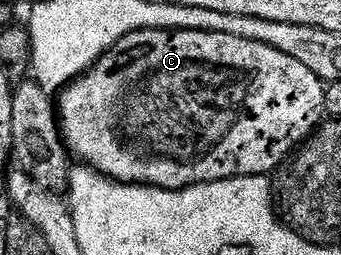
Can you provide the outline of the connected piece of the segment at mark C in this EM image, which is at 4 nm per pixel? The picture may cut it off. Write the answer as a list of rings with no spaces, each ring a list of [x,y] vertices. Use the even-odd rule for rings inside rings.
[[[146,28],[130,32],[119,41],[87,72],[71,81],[57,96],[57,112],[61,117],[62,138],[70,155],[86,167],[107,176],[116,184],[145,184],[149,188],[164,188],[179,192],[182,188],[192,188],[195,184],[208,184],[218,180],[228,180],[234,176],[267,176],[283,167],[285,161],[312,136],[324,119],[323,90],[325,84],[297,58],[273,50],[261,42],[249,38],[237,38],[237,34],[202,32],[181,28]]]

